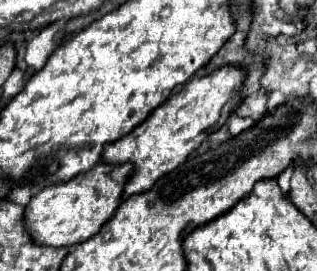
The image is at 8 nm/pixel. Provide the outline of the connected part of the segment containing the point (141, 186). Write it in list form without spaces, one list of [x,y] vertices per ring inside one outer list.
[[[224,66],[210,76],[194,76],[180,88],[180,92],[172,94],[168,102],[158,106],[140,126],[136,126],[132,132],[118,138],[116,142],[106,144],[102,152],[102,162],[132,164],[132,174],[126,180],[124,196],[150,190],[158,178],[184,164],[188,154],[196,150],[210,132],[218,130],[238,108],[242,80],[242,70],[234,66]]]

